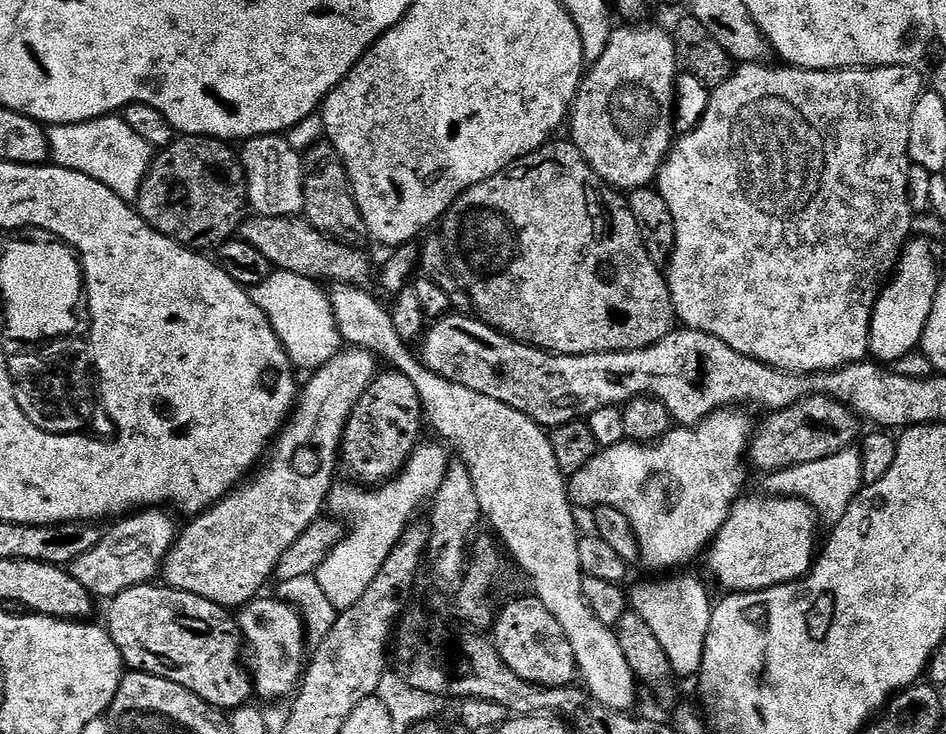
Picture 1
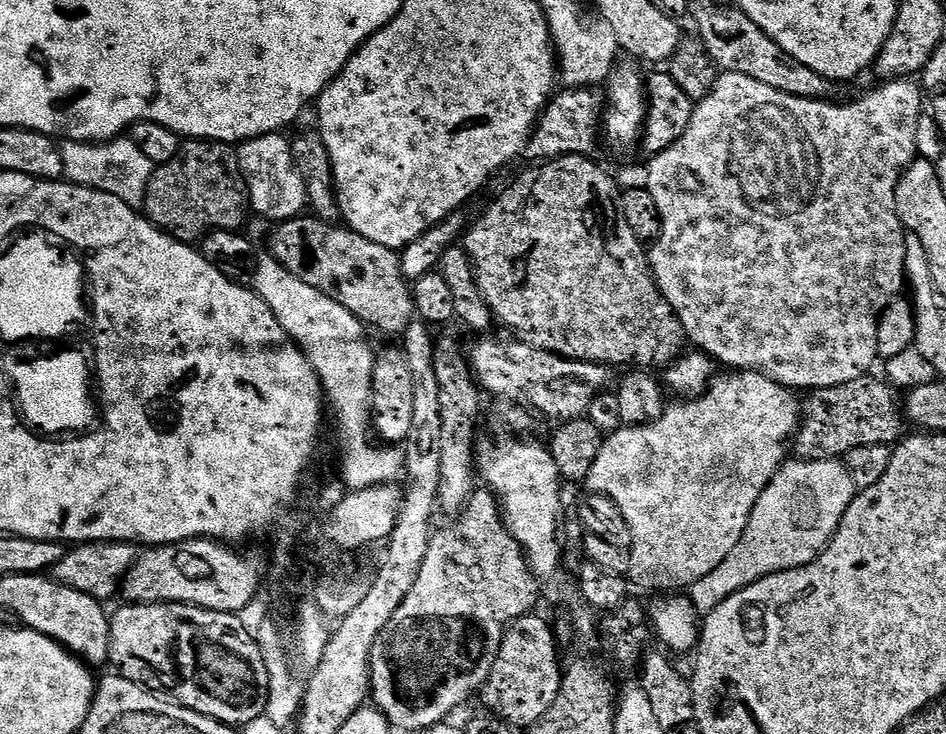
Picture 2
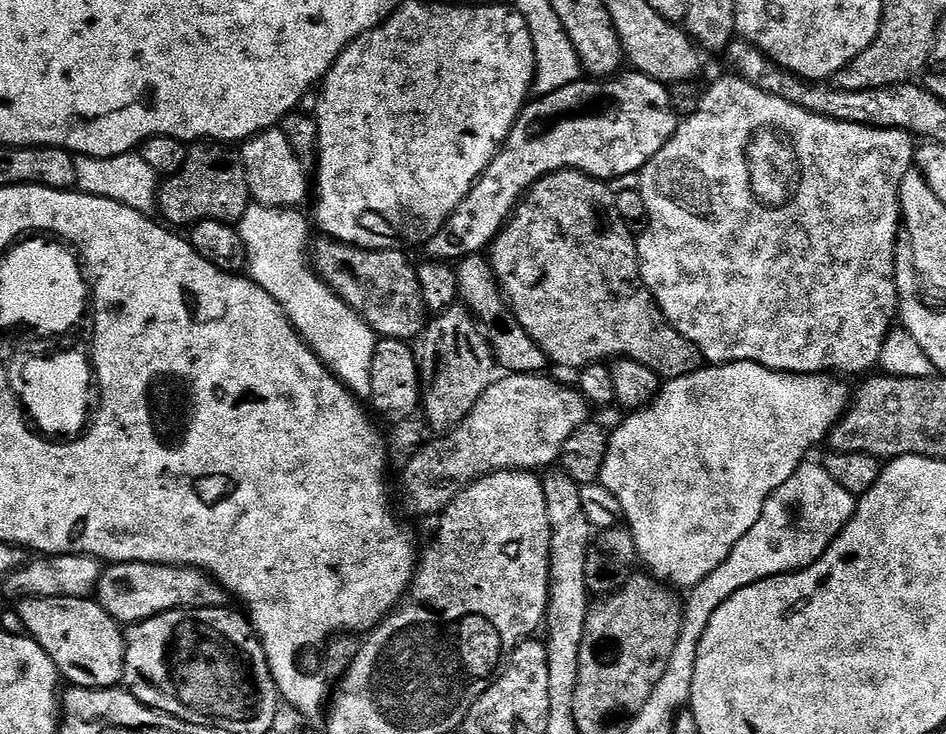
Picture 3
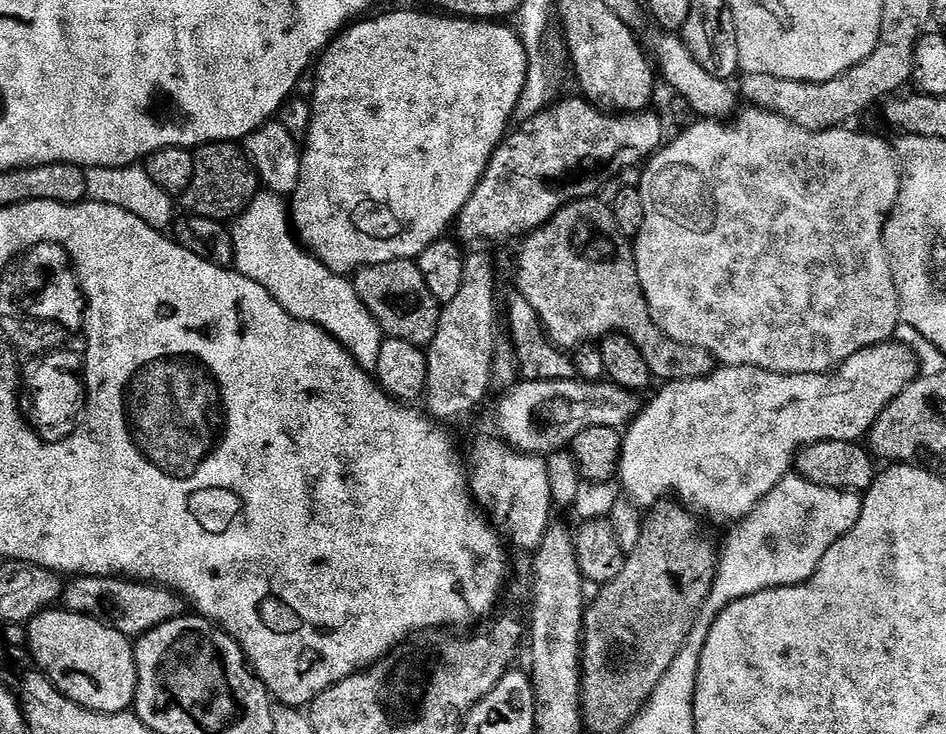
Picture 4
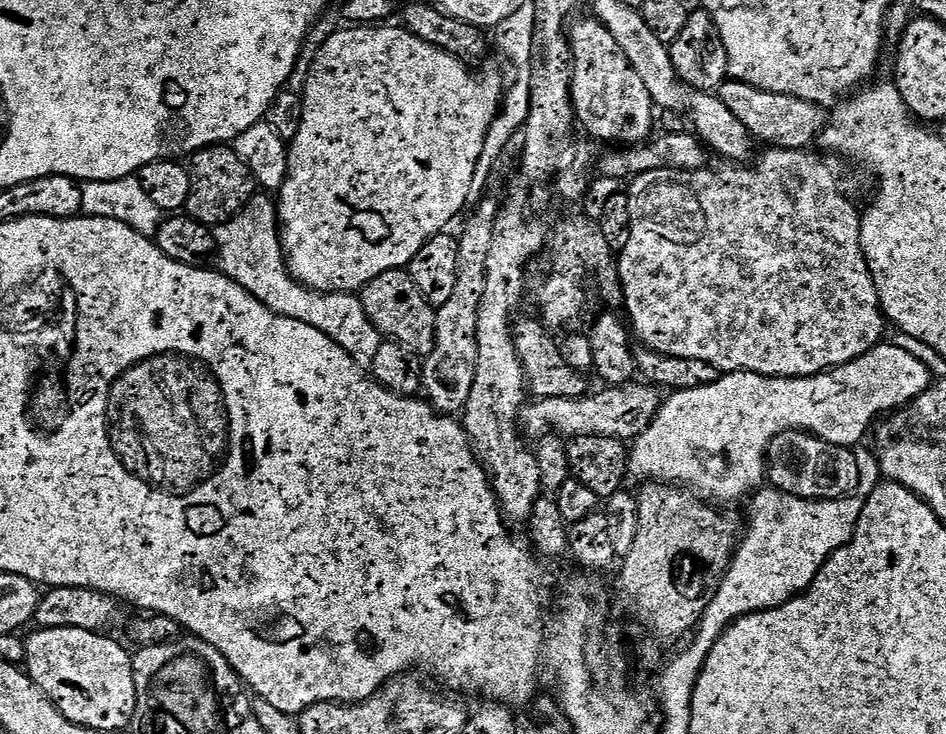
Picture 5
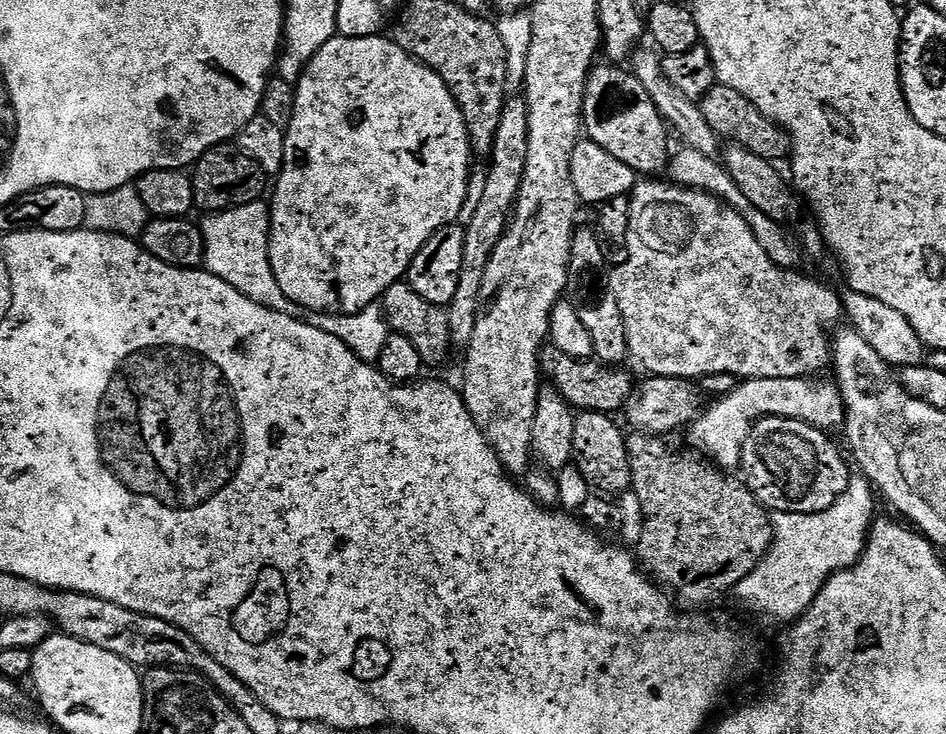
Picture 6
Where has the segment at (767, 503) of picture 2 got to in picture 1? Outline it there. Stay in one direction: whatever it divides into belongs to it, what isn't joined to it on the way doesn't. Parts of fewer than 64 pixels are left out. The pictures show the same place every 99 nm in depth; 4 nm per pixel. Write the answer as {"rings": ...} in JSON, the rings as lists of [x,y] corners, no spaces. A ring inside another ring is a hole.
{"rings":[[[855,447],[845,448],[844,451],[822,458],[818,462],[795,464],[783,468],[781,472],[773,472],[767,477],[767,491],[774,496],[795,496],[804,500],[811,508],[816,509],[816,515],[828,526],[835,526],[846,514],[850,502],[858,495],[864,479],[862,478],[862,462],[859,451]]]}

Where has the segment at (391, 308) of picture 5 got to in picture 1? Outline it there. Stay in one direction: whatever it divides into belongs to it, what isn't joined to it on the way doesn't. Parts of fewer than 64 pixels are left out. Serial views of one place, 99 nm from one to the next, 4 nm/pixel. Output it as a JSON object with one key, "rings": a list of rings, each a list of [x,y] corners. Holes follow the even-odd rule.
{"rings":[[[252,214],[241,224],[239,239],[245,240],[254,250],[261,252],[273,269],[281,272],[293,272],[299,276],[309,276],[311,280],[322,282],[332,280],[336,284],[367,285],[372,264],[359,247],[324,235],[310,224],[308,220],[297,216],[264,217]]]}

